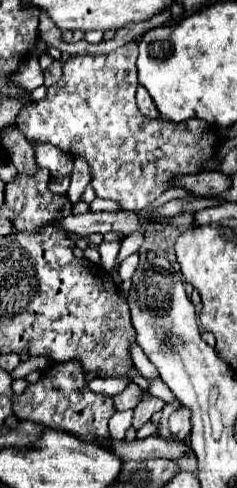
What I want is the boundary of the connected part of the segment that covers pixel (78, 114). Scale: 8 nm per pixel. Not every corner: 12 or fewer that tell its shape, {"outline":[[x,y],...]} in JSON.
{"outline":[[137,43],[73,55],[19,131],[141,211],[221,139],[137,109]]}

